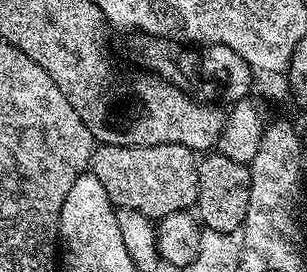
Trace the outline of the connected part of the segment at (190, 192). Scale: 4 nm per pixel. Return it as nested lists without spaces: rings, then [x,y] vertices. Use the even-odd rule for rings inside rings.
[[[182,144],[153,146],[97,145],[92,151],[90,173],[106,188],[113,207],[134,208],[147,218],[159,220],[179,210],[191,211],[198,196],[197,151]]]

